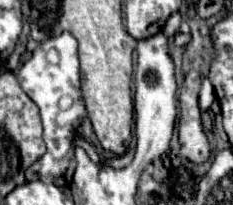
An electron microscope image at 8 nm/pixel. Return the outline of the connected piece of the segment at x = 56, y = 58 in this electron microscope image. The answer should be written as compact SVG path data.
M70 33L50 36L34 49L32 59L28 59L18 71L18 81L22 89L40 107L40 115L44 123L44 141L46 141L46 153L26 171L28 181L32 181L34 173L38 173L40 181L66 187L74 173L72 139L80 123L86 119L86 105L80 89L80 69L78 69L76 49L78 49L76 39Z

